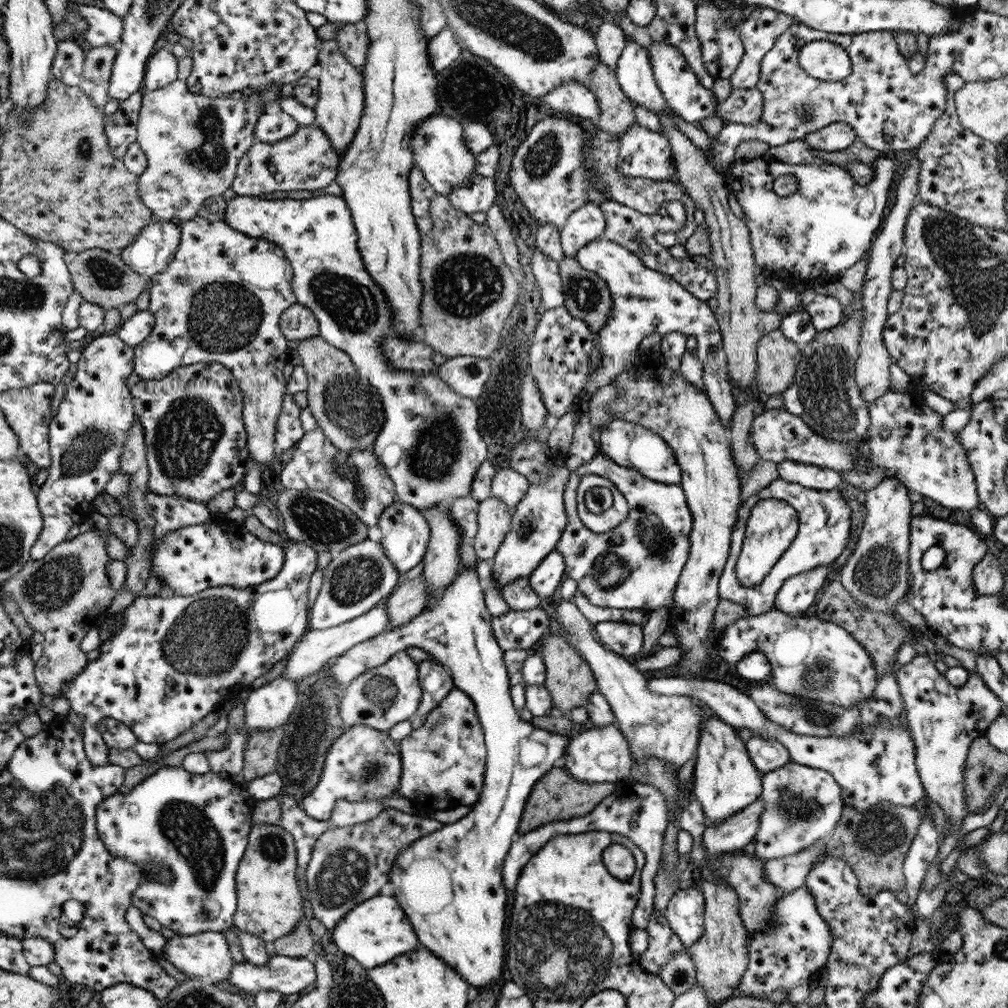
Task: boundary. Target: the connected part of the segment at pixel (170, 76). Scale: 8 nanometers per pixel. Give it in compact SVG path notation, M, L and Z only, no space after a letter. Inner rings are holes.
M170 46L160 49L150 59L145 70L146 91L160 90L175 82L178 76L178 59Z

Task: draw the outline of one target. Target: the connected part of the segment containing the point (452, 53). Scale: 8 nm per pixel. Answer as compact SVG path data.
M448 26L433 36L427 45L431 65L436 72L445 70L446 66L450 66L460 56L462 49L454 30Z

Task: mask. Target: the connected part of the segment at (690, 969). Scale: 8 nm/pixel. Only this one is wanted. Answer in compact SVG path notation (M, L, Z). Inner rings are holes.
M687 950L674 955L657 975L677 997L679 994L694 988L696 968L693 956Z

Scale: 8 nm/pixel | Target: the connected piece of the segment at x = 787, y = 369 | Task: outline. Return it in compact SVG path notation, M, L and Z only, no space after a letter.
M778 328L767 332L757 344L757 386L763 398L782 394L792 386L802 347L788 340Z

